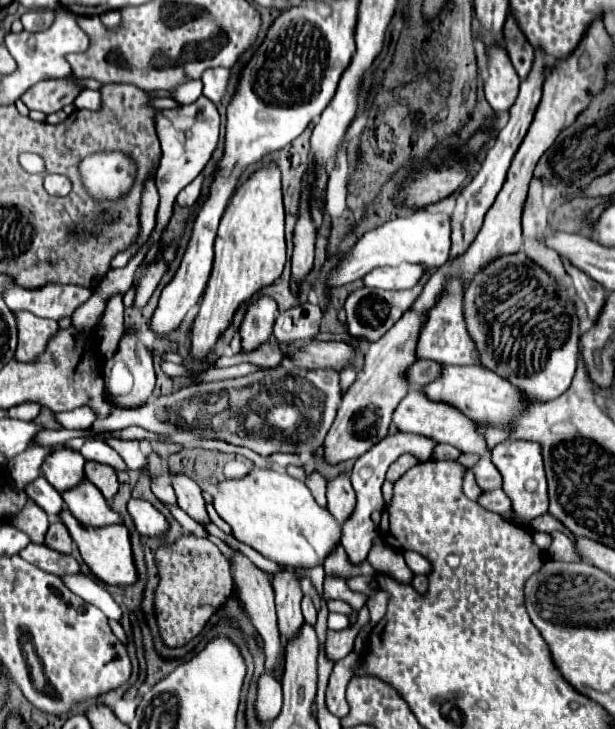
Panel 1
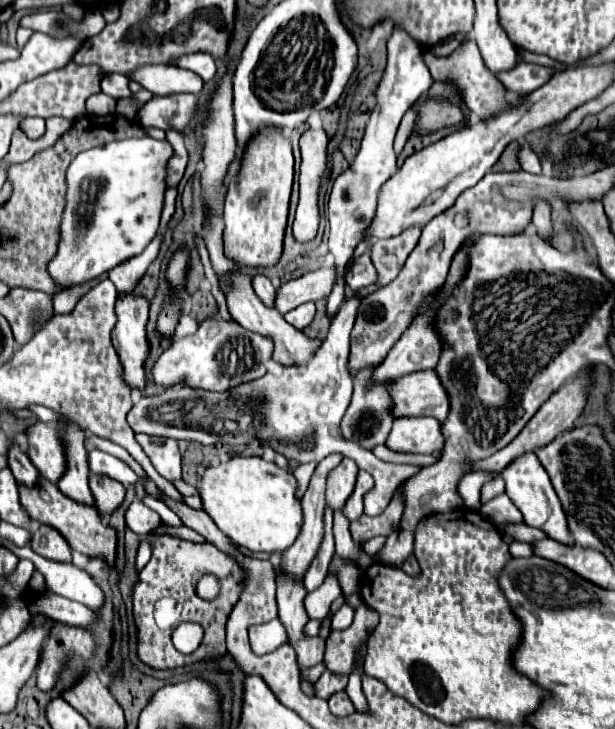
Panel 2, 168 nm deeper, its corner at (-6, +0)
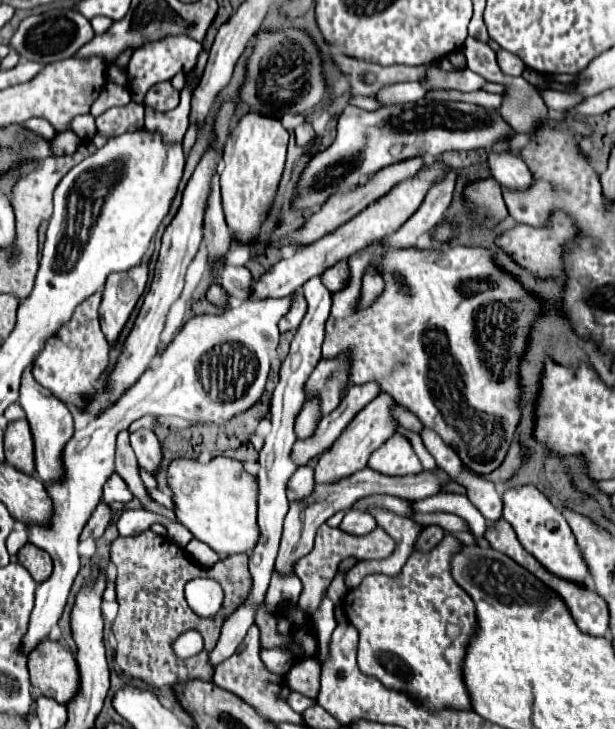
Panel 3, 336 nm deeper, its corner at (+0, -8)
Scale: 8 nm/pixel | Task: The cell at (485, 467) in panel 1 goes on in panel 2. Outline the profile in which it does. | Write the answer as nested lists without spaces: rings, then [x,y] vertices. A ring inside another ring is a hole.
[[[467,473],[459,479],[457,493],[463,499],[467,509],[479,511],[479,507],[481,507],[481,487],[489,479],[493,479],[489,473]]]

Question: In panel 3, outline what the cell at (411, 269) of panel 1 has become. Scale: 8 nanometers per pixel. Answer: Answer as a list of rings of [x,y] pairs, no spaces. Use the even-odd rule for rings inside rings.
[[[341,261],[337,265],[333,265],[331,269],[327,269],[323,275],[323,283],[331,293],[337,293],[341,289],[345,289],[345,285],[349,283],[349,263]]]

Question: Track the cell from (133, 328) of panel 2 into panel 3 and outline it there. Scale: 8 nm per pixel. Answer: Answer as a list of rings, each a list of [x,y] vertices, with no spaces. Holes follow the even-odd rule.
[[[137,265],[125,273],[111,273],[101,301],[101,329],[109,341],[115,345],[129,315],[133,313],[139,297],[143,295],[147,283],[147,265]]]

